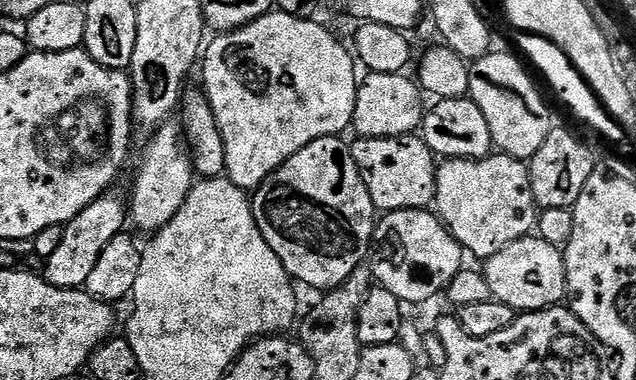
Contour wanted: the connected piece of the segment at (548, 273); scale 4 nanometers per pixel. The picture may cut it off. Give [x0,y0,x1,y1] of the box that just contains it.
[482,237,568,313]

